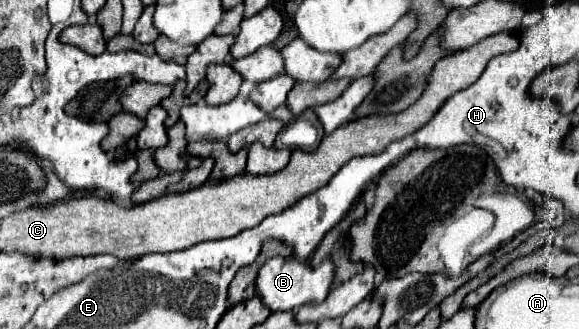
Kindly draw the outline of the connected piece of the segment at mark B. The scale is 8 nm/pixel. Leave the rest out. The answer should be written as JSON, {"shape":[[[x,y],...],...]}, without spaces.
{"shape":[[[274,257],[270,259],[258,273],[256,277],[256,295],[262,299],[262,303],[272,311],[296,311],[302,305],[308,303],[322,303],[330,291],[330,283],[332,283],[332,273],[334,273],[334,265],[332,261],[324,261],[320,267],[310,269],[308,263],[300,263],[294,257],[282,259],[282,257]]]}

